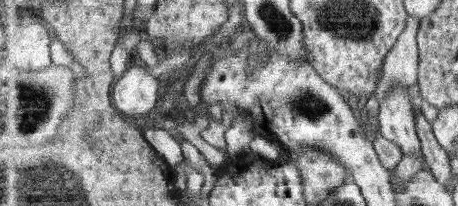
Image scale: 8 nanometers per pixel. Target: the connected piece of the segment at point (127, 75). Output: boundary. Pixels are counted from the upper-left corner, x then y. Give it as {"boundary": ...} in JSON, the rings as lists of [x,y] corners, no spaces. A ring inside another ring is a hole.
{"boundary":[[[132,65],[114,85],[111,97],[118,111],[146,115],[156,107],[161,93],[158,77],[150,75],[147,68]]]}

